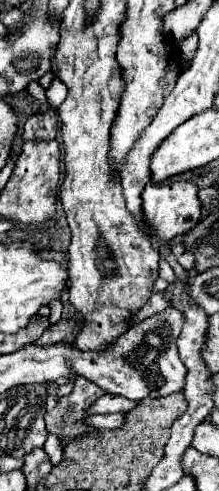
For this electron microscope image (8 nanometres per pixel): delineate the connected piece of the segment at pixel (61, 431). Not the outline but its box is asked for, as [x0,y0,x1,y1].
[45,377,105,441]

